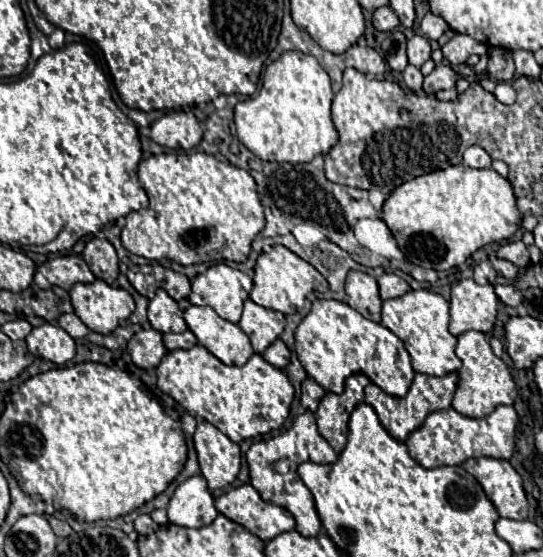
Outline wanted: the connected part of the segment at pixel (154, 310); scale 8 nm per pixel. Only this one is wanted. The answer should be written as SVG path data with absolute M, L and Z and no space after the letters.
M158 290L156 296L150 300L148 320L150 320L152 328L162 332L162 334L166 334L166 332L186 332L188 330L188 326L182 318L182 310L164 290Z

